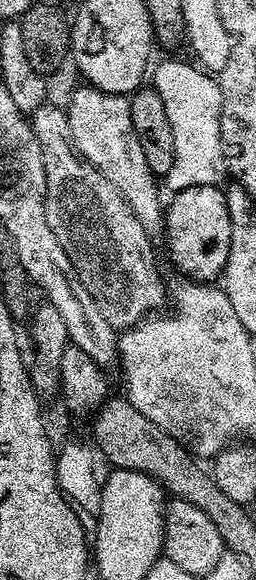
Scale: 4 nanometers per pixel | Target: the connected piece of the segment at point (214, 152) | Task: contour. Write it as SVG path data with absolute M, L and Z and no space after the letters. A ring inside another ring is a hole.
M198 65L191 67L159 67L155 71L155 92L165 101L165 117L173 129L173 169L165 177L168 192L184 191L190 187L222 184L228 174L221 141L221 89L218 82Z

